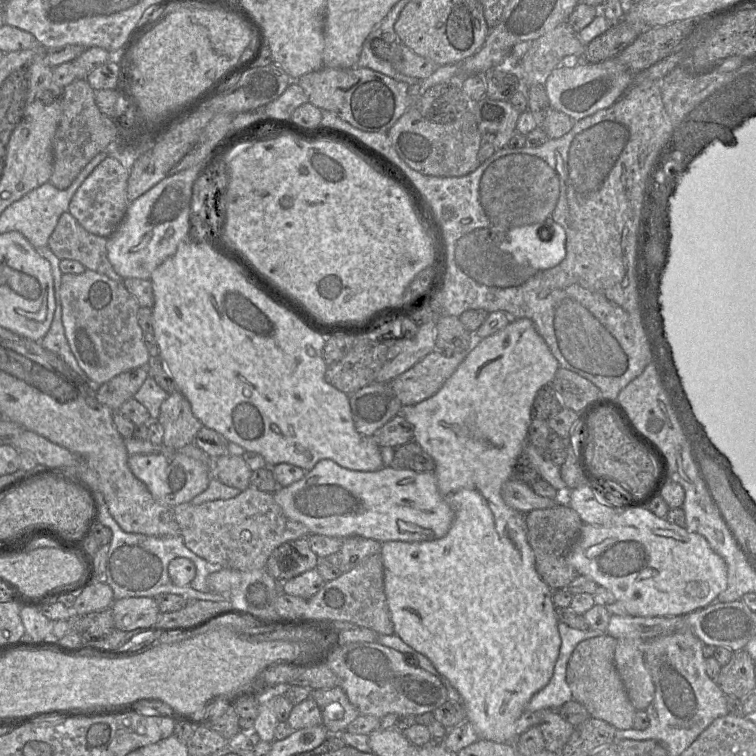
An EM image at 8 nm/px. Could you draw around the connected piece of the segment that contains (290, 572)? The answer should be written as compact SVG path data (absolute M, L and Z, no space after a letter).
M307 538L288 541L277 547L267 560L266 569L276 580L286 581L316 569L318 556Z

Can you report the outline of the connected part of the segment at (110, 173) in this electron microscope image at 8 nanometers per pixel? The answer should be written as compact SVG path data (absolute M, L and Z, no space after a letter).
M107 156L77 189L68 211L86 231L108 238L124 218L131 203L127 198L128 176L128 169L118 159Z

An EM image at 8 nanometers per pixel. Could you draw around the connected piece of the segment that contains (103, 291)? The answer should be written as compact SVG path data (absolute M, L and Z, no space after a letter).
M86 269L81 274L63 274L60 298L62 323L70 349L81 369L96 384L138 367L147 367L149 353L138 323L140 308L122 282Z

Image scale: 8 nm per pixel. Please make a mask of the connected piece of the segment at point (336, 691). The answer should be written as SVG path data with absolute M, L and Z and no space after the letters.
M339 686L311 691L311 697L319 706L323 726L330 735L346 732L349 724L360 715L345 691Z

